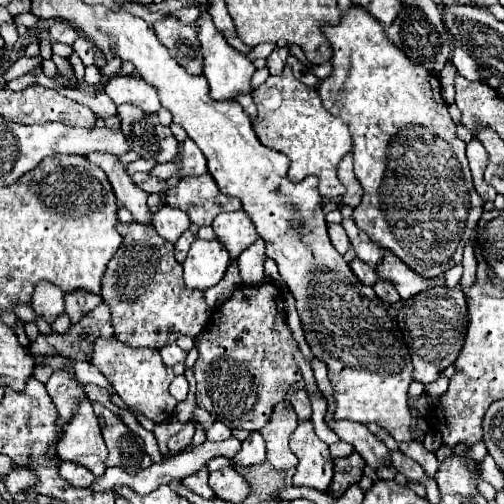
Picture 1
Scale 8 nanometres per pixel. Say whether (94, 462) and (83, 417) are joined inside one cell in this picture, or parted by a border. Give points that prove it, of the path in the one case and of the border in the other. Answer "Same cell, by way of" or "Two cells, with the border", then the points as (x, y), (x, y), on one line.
Same cell, by way of (78, 458)

